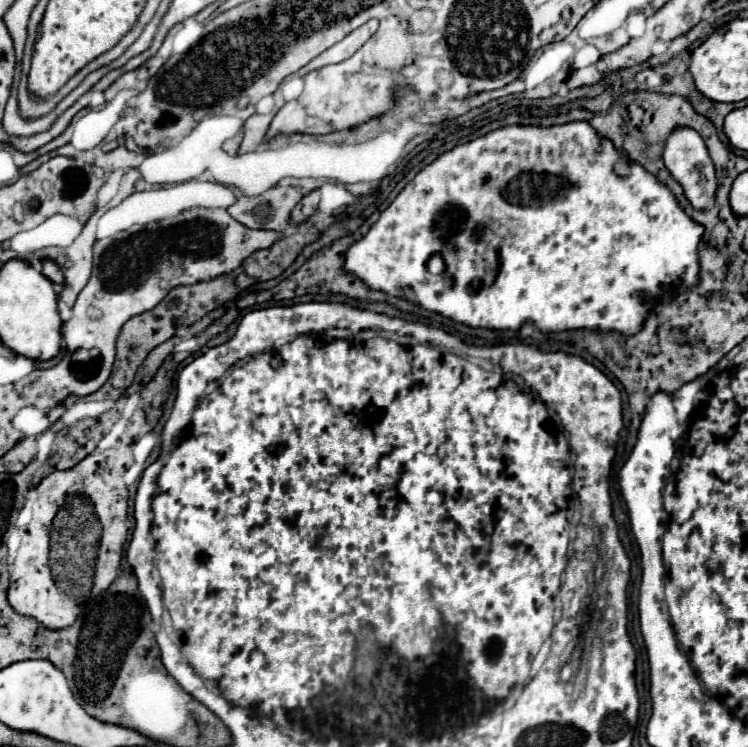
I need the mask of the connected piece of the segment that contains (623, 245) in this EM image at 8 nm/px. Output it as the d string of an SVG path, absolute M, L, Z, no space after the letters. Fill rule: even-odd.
M569 122L551 128L535 126L505 126L493 130L481 138L475 138L467 144L455 146L453 150L441 154L435 162L425 166L391 202L391 206L381 214L379 222L371 226L367 236L355 242L345 254L345 270L367 282L373 290L383 290L391 296L413 300L431 312L439 312L455 322L473 326L473 328L495 328L495 330L519 330L525 322L533 322L543 332L561 332L561 330L619 330L623 334L635 334L641 330L649 306L641 300L641 294L647 294L655 300L671 300L675 290L697 284L699 280L699 260L697 244L703 236L703 226L693 222L683 208L677 204L671 190L657 182L653 174L643 170L639 164L629 164L625 154L617 152L613 144L597 136L589 122ZM433 254L441 254L445 260L445 270L441 274L429 274L427 262Z

